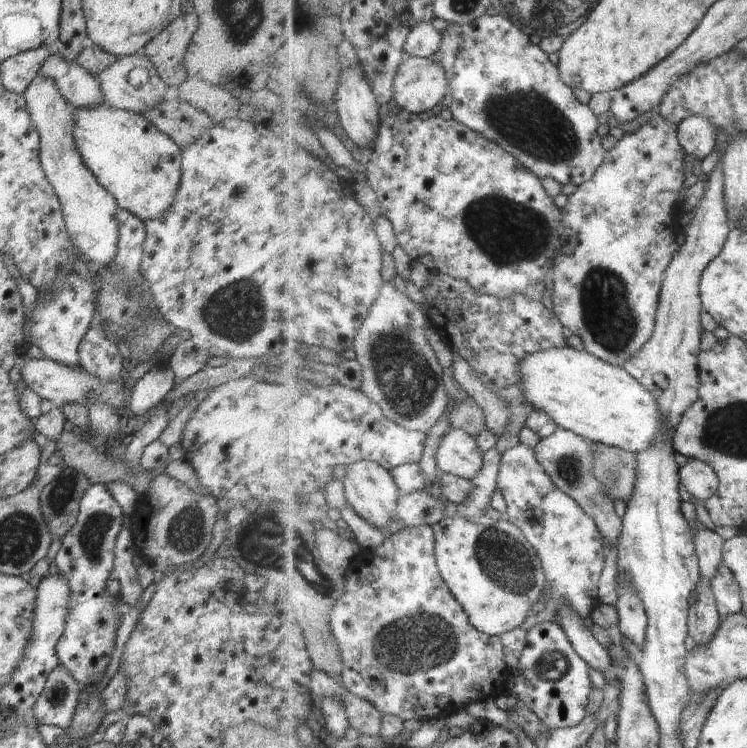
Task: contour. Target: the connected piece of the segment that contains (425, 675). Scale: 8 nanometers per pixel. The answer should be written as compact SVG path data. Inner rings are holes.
M399 526L393 534L387 537L386 542L379 549L363 549L347 570L347 583L344 590L335 594L338 597L338 602L331 614L331 625L344 659L343 683L356 696L373 702L383 715L394 715L404 720L414 718L421 721L432 720L432 718L439 719L440 717L448 718L469 704L512 693L514 673L507 662L504 640L502 640L503 635L490 636L474 626L465 606L458 600L458 597L446 582L436 554L437 538L434 526Z

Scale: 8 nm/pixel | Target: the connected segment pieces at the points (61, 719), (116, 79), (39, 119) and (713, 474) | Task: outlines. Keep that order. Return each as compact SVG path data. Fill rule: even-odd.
M59 665L50 672L45 688L33 707L35 720L40 725L51 725L64 730L73 718L82 686Z
M134 55L119 57L110 68L98 74L97 81L104 103L117 110L140 114L164 100L164 94L169 89L158 77L150 58L145 55L139 58ZM139 66L148 70L150 82L145 87L136 88L128 82L128 74Z
M36 76L23 93L28 114L40 134L40 166L60 202L65 228L78 255L107 268L118 252L118 201L105 190L81 160L72 138L74 118L70 105L50 78Z
M692 459L681 467L681 481L687 495L698 500L710 500L721 487L716 469L700 459Z

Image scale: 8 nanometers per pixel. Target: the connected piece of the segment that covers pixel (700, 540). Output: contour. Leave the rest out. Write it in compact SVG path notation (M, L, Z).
M700 524L696 529L697 555L701 564L704 579L712 580L725 563L724 537L718 532Z

